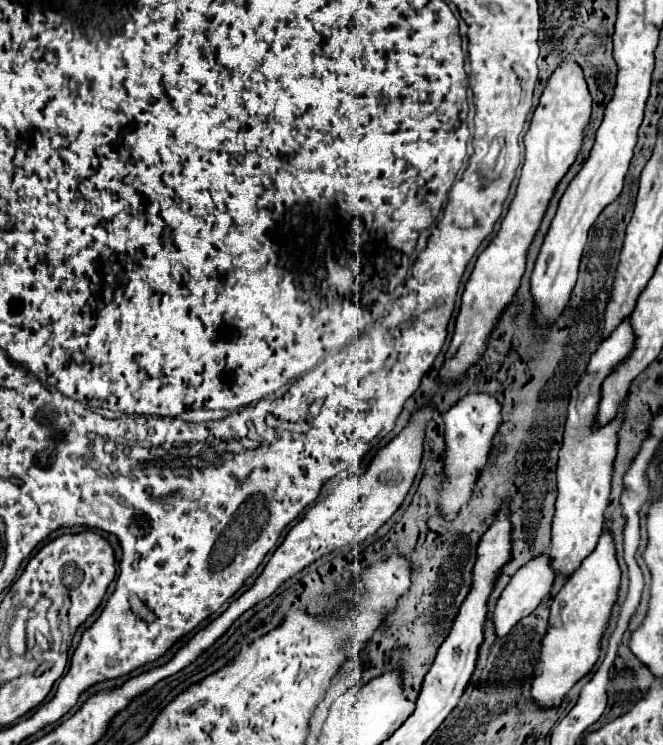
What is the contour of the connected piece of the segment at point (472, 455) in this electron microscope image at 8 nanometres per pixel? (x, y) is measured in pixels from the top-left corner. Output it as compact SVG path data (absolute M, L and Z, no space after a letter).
M467 394L461 402L457 402L447 414L445 414L445 442L447 442L447 452L445 452L445 480L447 486L439 494L439 508L443 516L453 520L463 506L463 502L469 498L473 484L477 480L479 468L485 466L489 450L491 450L491 440L501 424L501 404L487 394Z

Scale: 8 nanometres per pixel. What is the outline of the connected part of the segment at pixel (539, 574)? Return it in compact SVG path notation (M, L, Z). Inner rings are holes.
M547 554L527 562L513 578L511 582L505 586L505 590L501 592L499 600L497 600L497 606L495 606L495 612L493 612L493 626L495 626L495 634L497 638L505 638L509 634L509 630L525 616L529 616L537 606L539 602L549 594L551 590L551 584L555 580L555 574L553 570L549 568L549 562L551 558Z

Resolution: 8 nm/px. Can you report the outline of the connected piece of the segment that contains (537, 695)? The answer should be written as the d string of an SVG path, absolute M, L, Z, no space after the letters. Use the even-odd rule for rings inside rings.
M603 532L597 548L583 560L581 568L565 582L565 586L553 598L549 628L541 640L541 656L535 664L531 684L533 704L539 710L557 708L567 698L567 692L575 686L575 682L587 676L597 662L601 636L607 628L611 608L617 600L619 580L621 570L615 556L613 536L609 532Z

